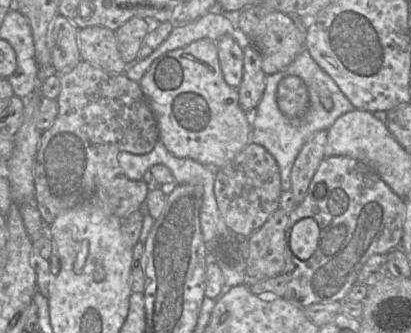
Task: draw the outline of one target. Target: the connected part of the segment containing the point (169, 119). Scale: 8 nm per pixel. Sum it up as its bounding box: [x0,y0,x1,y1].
[139,39,252,170]

